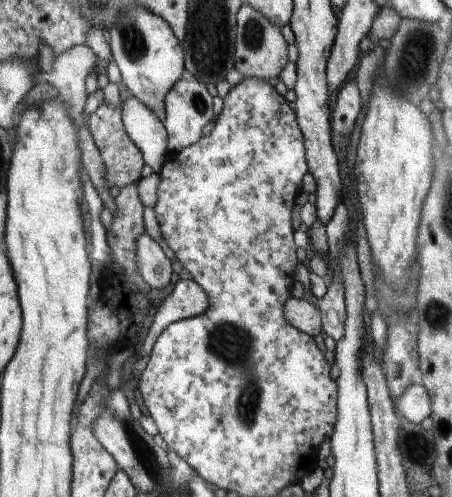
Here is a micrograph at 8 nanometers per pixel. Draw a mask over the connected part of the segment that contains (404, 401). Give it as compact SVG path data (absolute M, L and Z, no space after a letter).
M417 380L408 386L408 390L403 394L402 398L398 398L396 402L397 409L402 412L402 416L413 424L422 423L424 419L429 420L430 398L426 392L426 388Z

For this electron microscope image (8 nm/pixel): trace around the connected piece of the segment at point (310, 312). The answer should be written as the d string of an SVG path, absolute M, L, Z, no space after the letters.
M292 297L286 304L286 315L288 322L298 330L304 331L304 334L312 335L321 332L323 328L323 319L320 318L318 307L314 306L312 302Z

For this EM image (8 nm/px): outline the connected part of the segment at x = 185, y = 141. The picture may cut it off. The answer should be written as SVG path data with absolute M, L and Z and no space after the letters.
M186 76L184 82L180 82L176 86L176 90L171 90L166 96L166 113L167 117L163 125L167 129L168 135L168 151L177 153L187 148L187 146L195 145L202 139L202 128L214 118L212 112L212 94L208 92L208 88L200 79Z

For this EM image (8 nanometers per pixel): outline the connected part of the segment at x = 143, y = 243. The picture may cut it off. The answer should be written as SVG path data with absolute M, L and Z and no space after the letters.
M148 234L139 236L137 246L140 275L148 282L148 286L162 290L172 280L171 260Z

